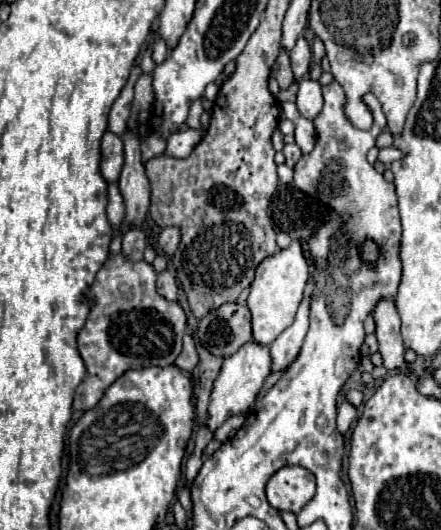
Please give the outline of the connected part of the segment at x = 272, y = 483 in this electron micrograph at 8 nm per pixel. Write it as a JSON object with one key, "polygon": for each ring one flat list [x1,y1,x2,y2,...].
{"polygon":[[285,466,267,482,267,500,281,512,297,514,313,498,315,490,317,484,307,468]]}

